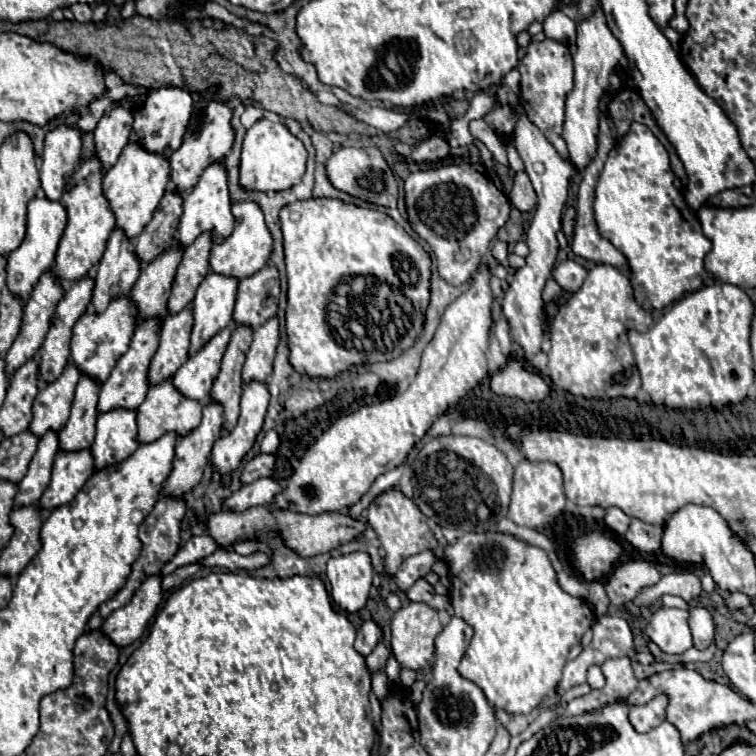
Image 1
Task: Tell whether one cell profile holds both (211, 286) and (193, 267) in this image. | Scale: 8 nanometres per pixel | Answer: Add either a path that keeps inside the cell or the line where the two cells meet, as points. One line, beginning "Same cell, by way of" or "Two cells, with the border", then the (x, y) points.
Two cells, with the border (190, 307), (195, 299), (199, 284), (211, 271)

